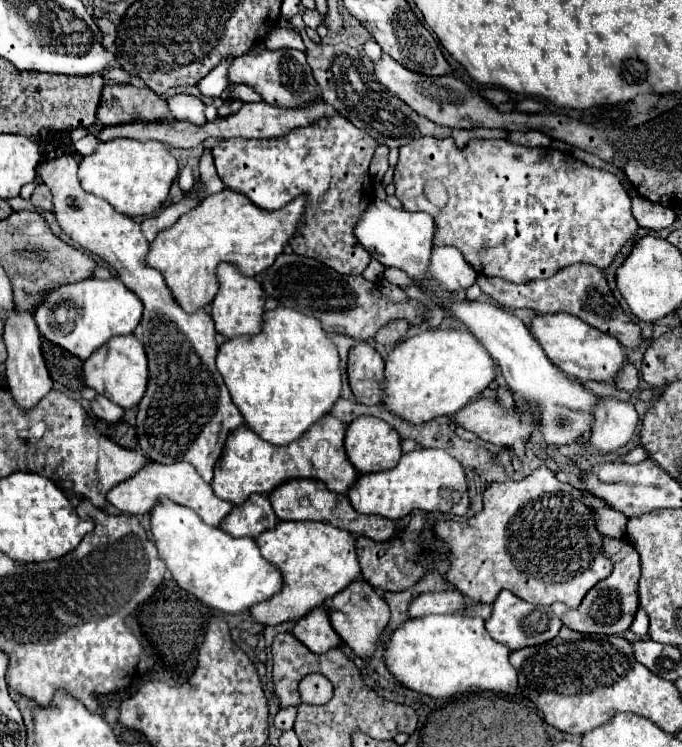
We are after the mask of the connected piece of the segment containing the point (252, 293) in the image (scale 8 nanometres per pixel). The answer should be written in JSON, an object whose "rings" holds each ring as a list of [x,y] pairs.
{"rings":[[[224,262],[218,264],[218,282],[220,290],[212,300],[212,318],[216,330],[226,338],[258,334],[264,324],[264,304],[266,304],[266,292],[262,284],[258,284],[256,278],[244,276],[240,268],[236,268],[236,264],[224,264]]]}

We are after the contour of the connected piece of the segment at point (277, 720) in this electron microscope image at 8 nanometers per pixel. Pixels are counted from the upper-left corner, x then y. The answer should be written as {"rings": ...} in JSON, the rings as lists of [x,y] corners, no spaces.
{"rings":[[[290,706],[290,708],[280,708],[278,714],[274,716],[274,726],[280,728],[280,730],[288,730],[294,726],[294,718],[296,718],[296,708]]]}

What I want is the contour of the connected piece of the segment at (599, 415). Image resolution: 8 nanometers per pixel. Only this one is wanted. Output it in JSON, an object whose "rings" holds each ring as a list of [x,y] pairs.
{"rings":[[[602,398],[602,404],[594,410],[596,424],[592,428],[590,446],[602,456],[618,452],[626,446],[638,426],[638,412],[630,402],[618,402],[614,398]]]}

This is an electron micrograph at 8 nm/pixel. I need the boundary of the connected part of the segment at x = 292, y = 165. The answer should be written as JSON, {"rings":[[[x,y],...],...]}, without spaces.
{"rings":[[[336,114],[332,118],[322,118],[312,126],[294,128],[286,136],[274,140],[246,140],[246,138],[222,140],[212,148],[212,156],[220,180],[228,188],[246,194],[256,206],[264,210],[278,210],[296,196],[306,194],[308,208],[304,220],[294,238],[290,240],[294,252],[316,258],[326,266],[332,266],[336,272],[360,274],[368,266],[372,256],[358,244],[354,228],[362,216],[362,210],[366,210],[374,198],[374,186],[372,186],[372,176],[368,174],[368,166],[376,146],[378,142],[368,132],[362,132],[360,128],[350,124],[350,120]]]}

